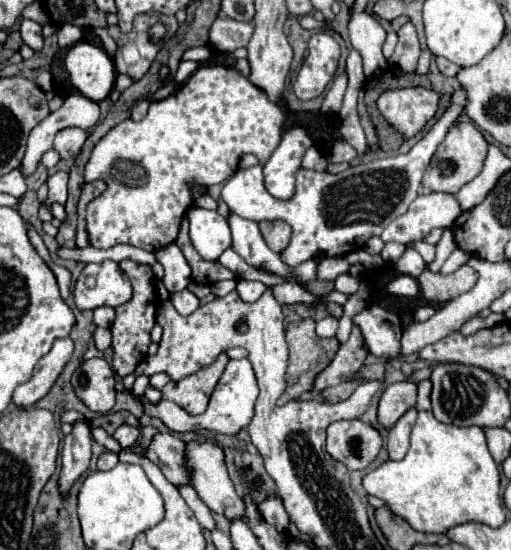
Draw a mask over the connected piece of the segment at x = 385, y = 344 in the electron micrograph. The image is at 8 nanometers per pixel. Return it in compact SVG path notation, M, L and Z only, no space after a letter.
M368 305L354 317L354 323L360 327L366 347L372 351L372 355L382 359L400 357L402 323L396 313L380 305Z

